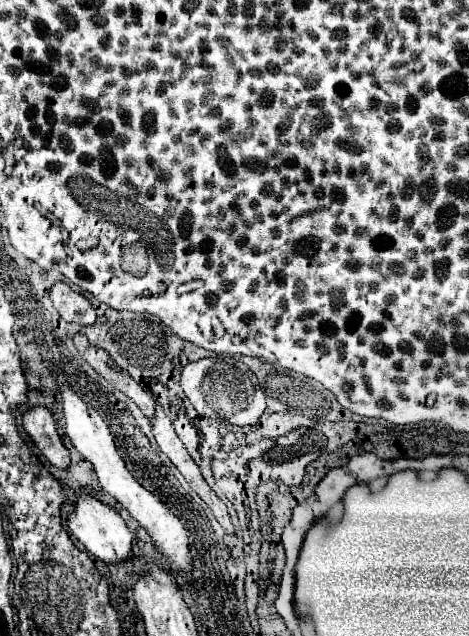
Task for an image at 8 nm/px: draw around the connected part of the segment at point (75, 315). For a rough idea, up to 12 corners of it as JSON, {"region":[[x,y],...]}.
{"region":[[68,284],[50,292],[52,304],[66,322],[92,326],[96,312],[90,300]]}

